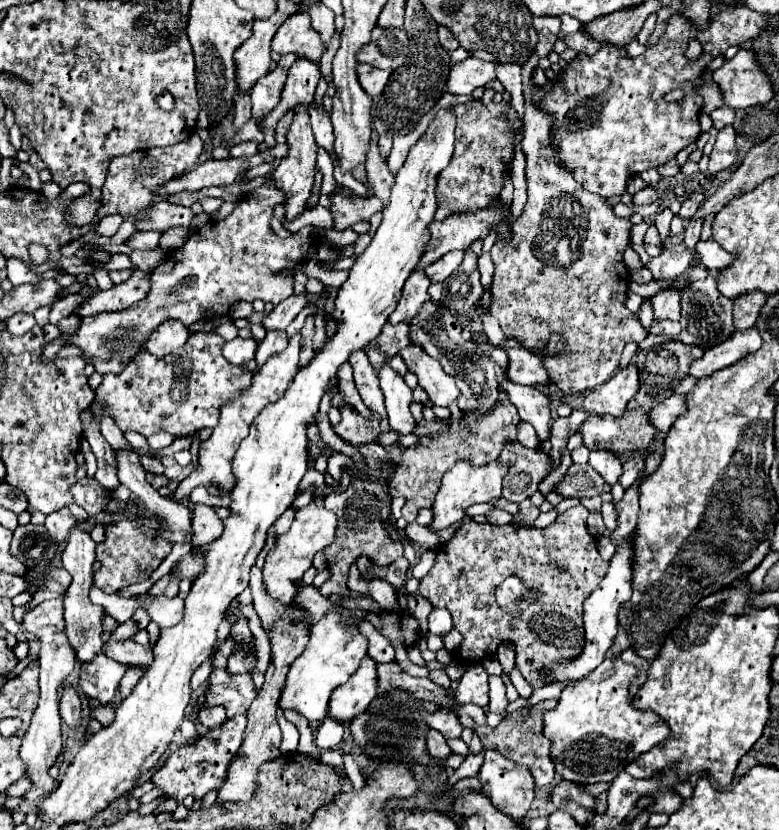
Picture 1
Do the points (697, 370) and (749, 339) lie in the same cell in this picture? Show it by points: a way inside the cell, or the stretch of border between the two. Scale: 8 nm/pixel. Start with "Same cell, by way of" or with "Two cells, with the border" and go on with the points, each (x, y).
Same cell, by way of (702, 366)

